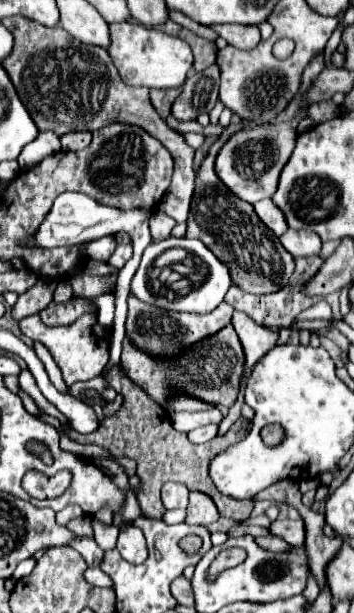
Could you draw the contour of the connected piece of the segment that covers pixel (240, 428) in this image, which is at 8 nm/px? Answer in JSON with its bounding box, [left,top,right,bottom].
[65,364,253,522]

